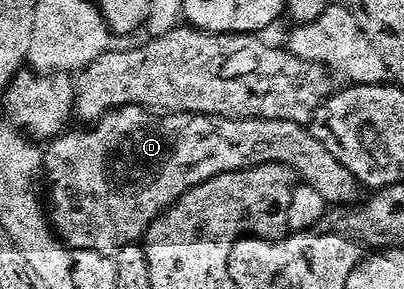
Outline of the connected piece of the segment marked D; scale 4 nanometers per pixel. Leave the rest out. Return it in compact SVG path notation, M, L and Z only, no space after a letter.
M128 106L127 108L115 108L113 112L109 112L103 118L93 125L86 132L67 131L65 134L58 136L57 139L49 141L48 147L44 152L44 180L50 183L50 206L48 202L48 220L52 225L53 231L56 233L59 241L67 249L73 250L90 250L92 252L105 252L107 254L115 254L122 247L128 247L135 242L141 241L145 237L146 231L149 230L151 224L166 211L167 208L173 206L178 199L184 194L188 194L188 190L192 190L196 186L200 186L204 182L208 182L212 178L216 178L225 172L239 172L245 168L255 168L261 164L283 164L285 168L289 168L295 173L297 179L301 181L305 187L310 188L316 194L320 194L330 206L354 206L359 203L360 185L356 177L335 158L329 150L321 142L314 137L313 131L309 127L301 124L293 124L292 122L284 122L283 120L229 120L223 116L205 116L204 114L192 114L191 112L176 112L173 114L159 114L149 108L137 108L136 106Z

